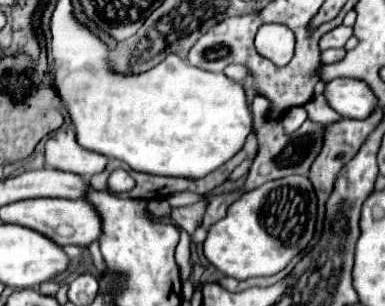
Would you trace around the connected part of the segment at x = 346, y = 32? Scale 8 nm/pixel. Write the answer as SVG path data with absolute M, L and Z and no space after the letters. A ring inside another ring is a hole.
M340 25L340 27L336 27L336 29L328 31L328 33L324 33L324 35L320 37L320 41L318 41L320 51L324 51L324 49L328 49L328 47L342 47L350 35L352 35L352 29L344 27L344 25Z

